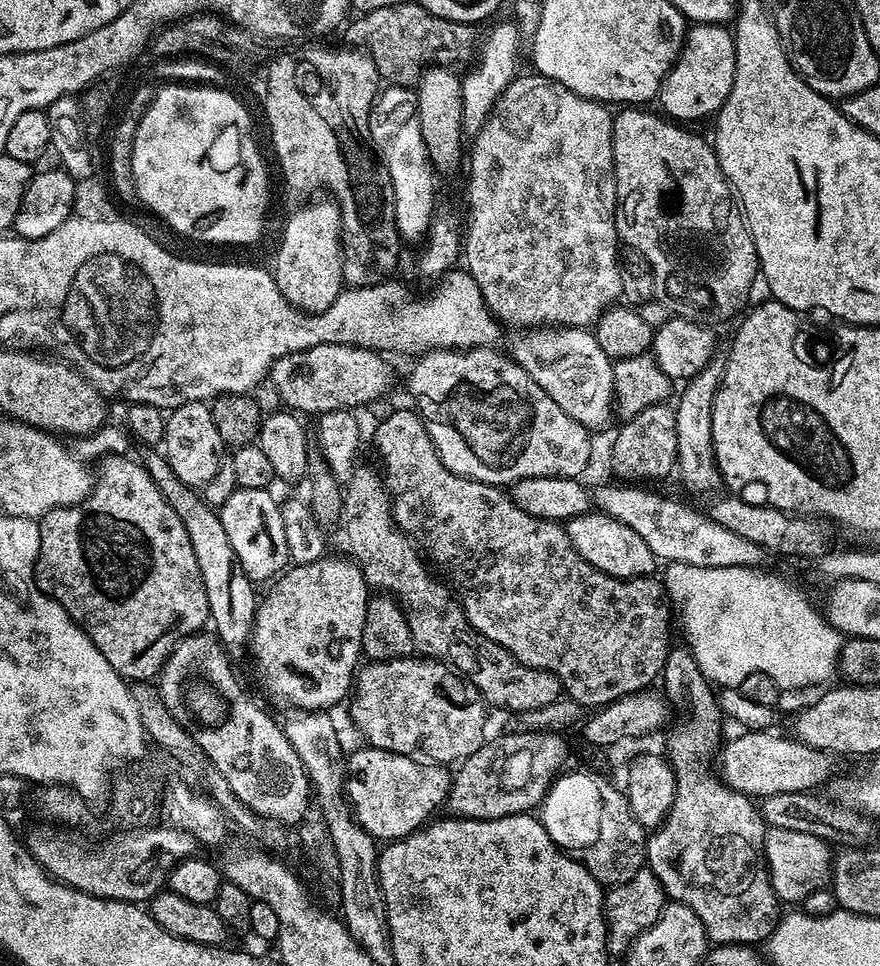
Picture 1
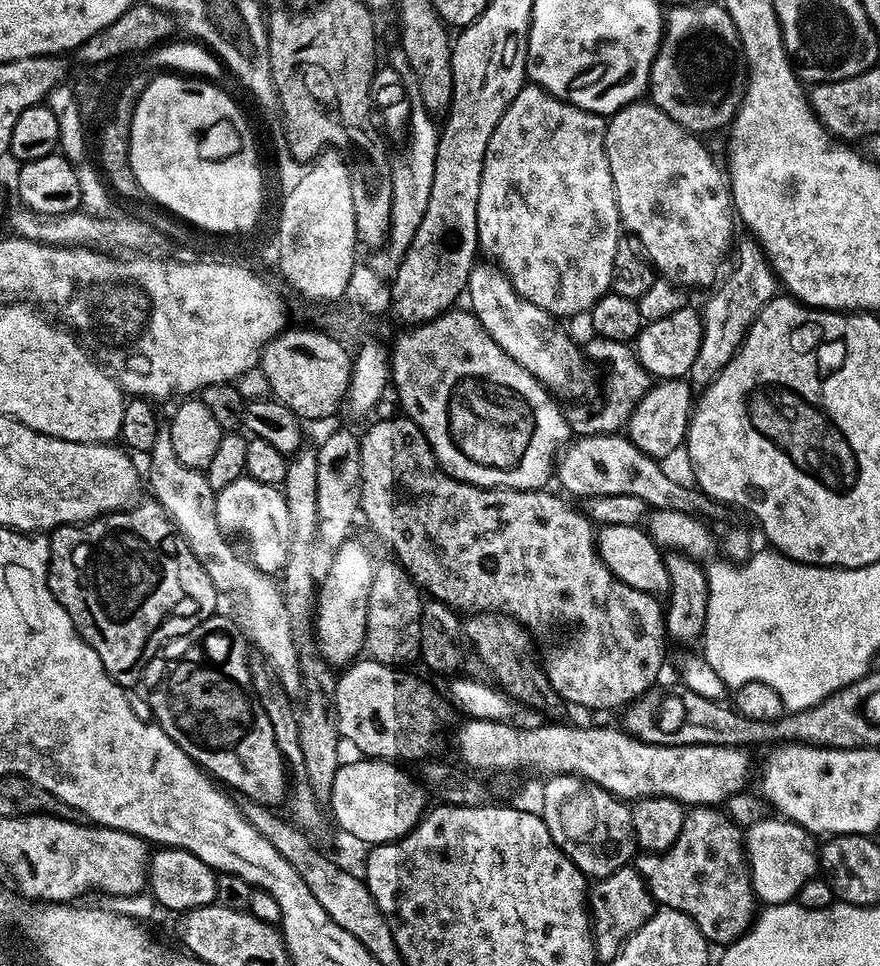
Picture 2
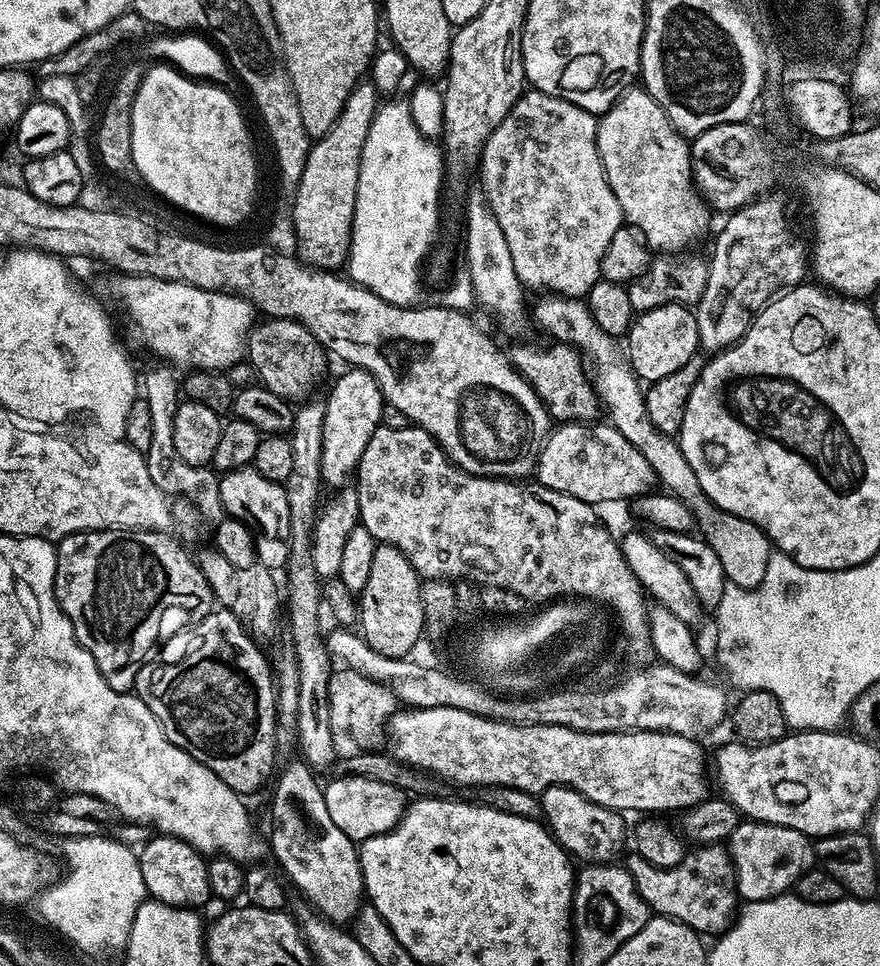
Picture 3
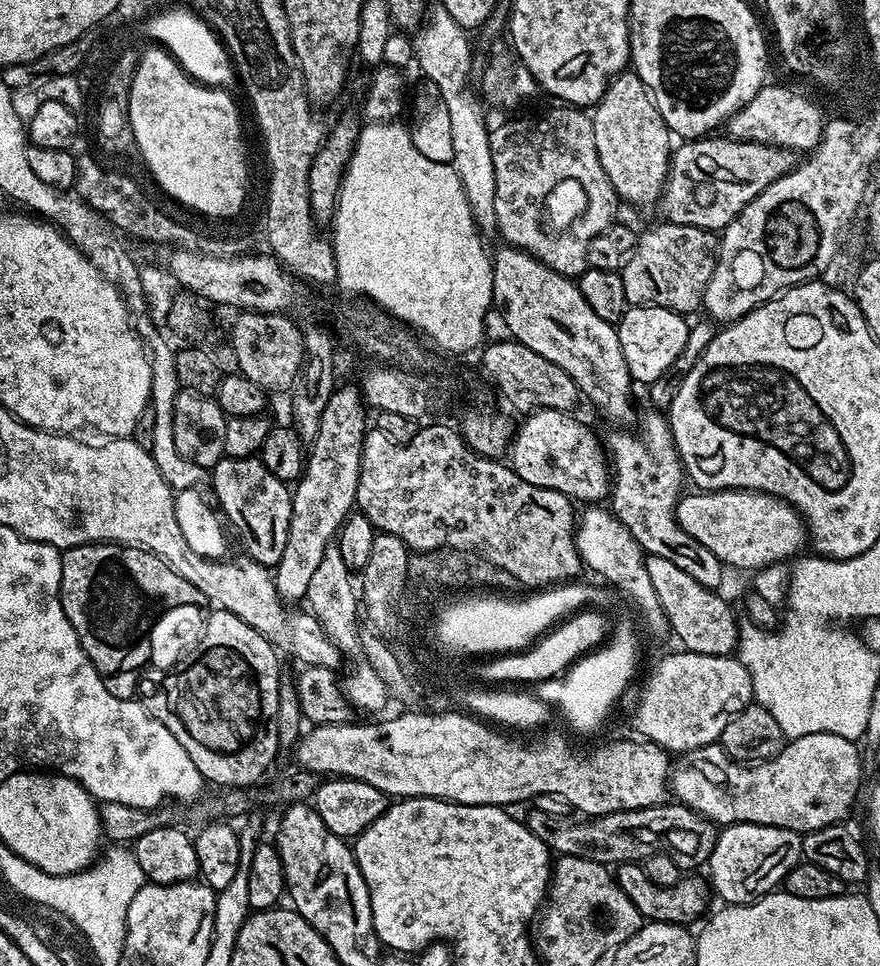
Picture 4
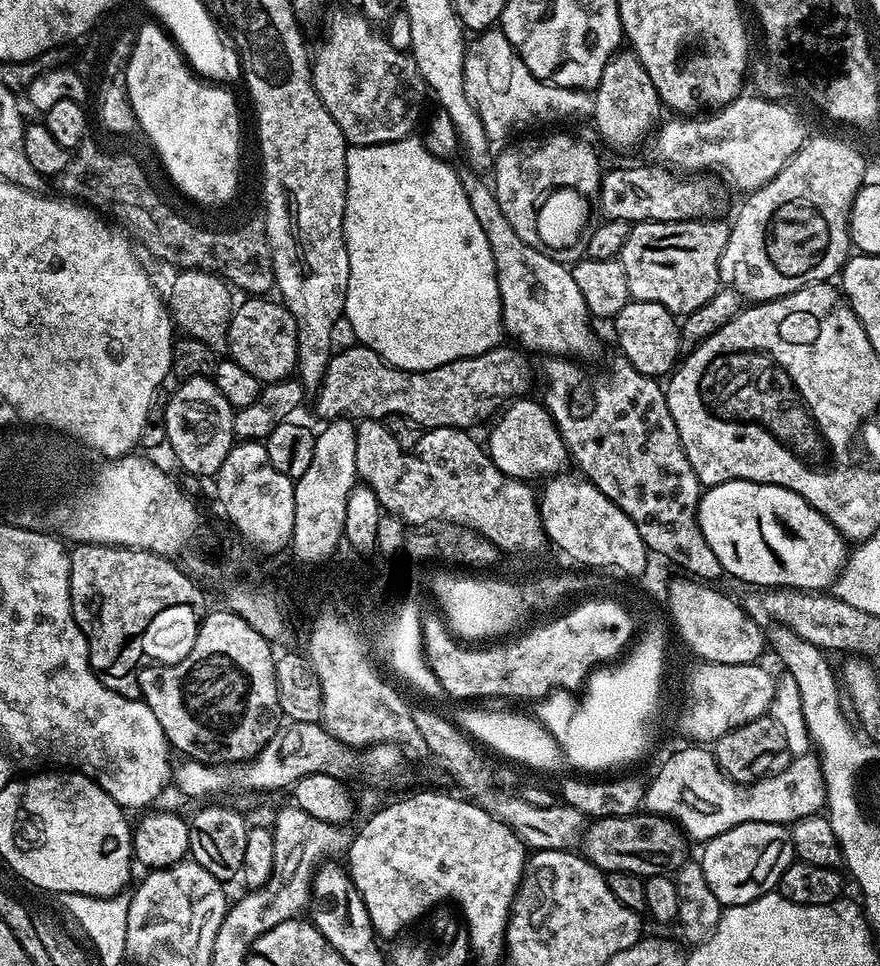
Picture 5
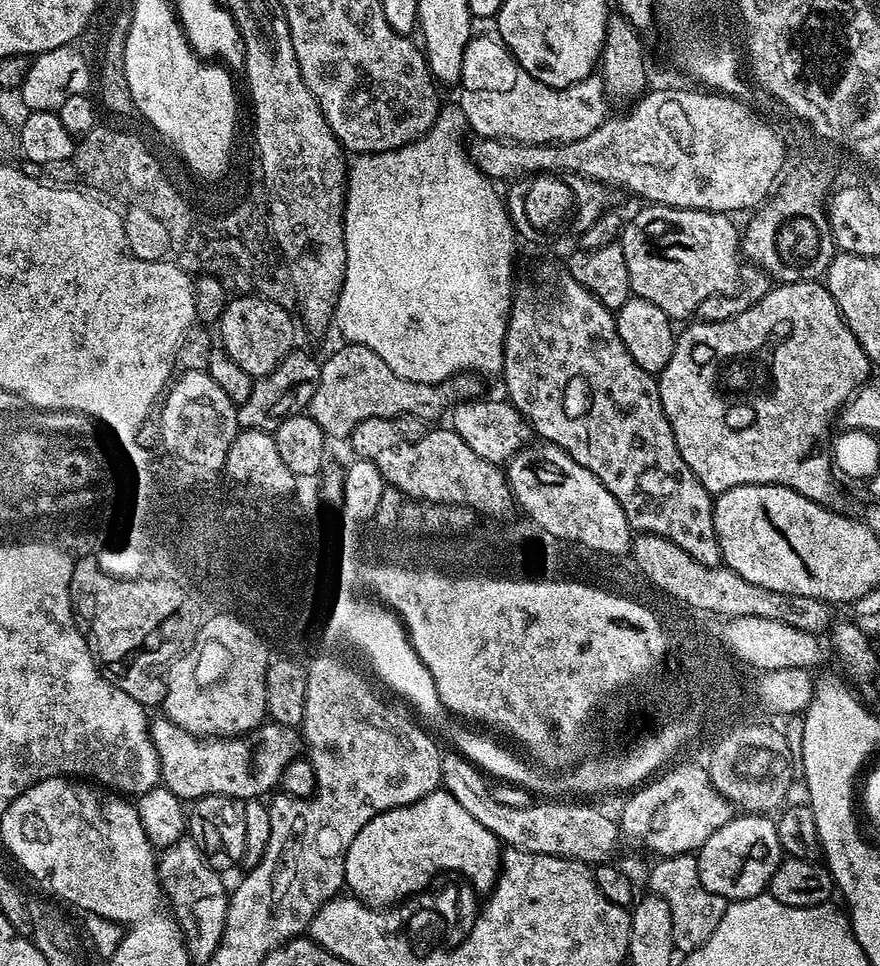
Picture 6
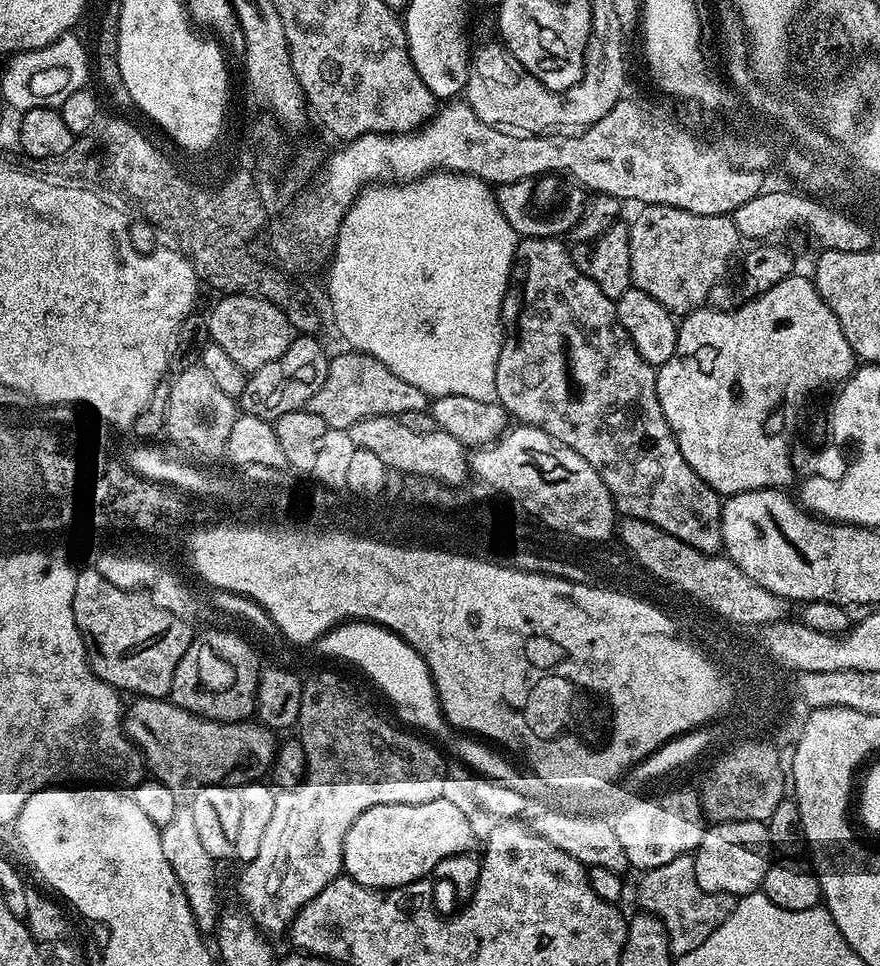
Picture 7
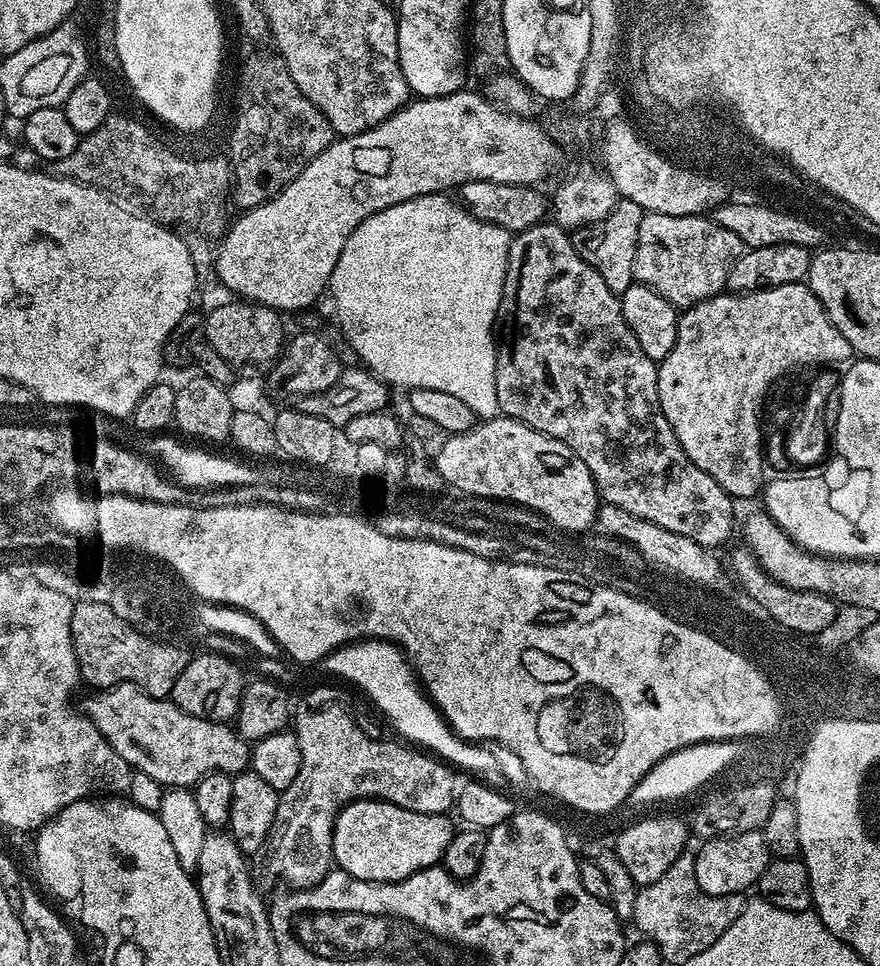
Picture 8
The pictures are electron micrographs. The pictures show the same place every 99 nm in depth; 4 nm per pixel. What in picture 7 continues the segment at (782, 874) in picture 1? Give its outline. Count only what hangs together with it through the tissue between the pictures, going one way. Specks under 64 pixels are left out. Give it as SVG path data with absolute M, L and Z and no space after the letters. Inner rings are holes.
M759 820L713 823L694 853L694 878L707 892L725 892L737 898L759 889L766 870L774 863L772 839L767 823Z

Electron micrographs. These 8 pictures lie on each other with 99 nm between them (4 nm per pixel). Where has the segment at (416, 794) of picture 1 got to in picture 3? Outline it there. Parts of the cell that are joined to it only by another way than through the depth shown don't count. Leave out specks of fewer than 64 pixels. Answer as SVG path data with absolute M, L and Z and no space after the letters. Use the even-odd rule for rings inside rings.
M337 776L323 785L326 798L326 811L342 834L346 834L354 842L377 836L383 832L391 832L404 816L406 793L393 785L375 781L374 778L360 776Z

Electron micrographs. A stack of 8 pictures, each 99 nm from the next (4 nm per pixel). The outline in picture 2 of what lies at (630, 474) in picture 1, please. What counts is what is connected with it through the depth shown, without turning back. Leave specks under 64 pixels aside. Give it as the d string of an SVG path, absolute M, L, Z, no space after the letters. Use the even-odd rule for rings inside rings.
M687 379L660 380L634 406L626 425L628 439L642 450L642 454L663 461L685 447L688 438L688 419L694 407L694 389Z

